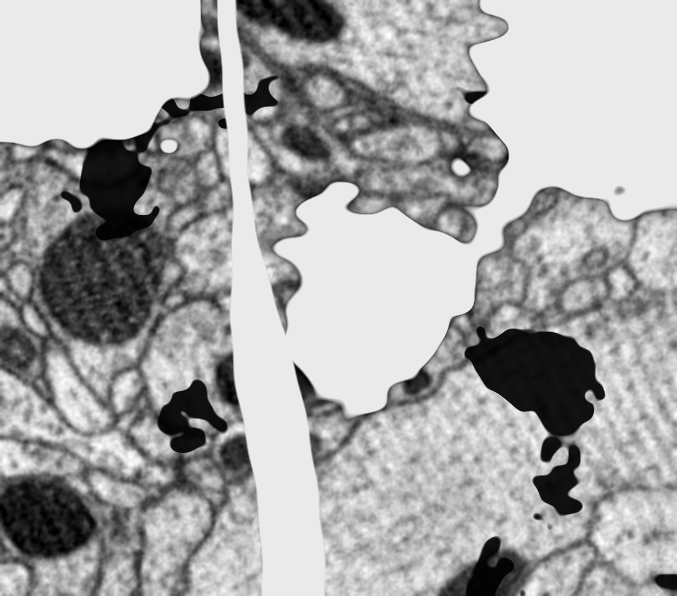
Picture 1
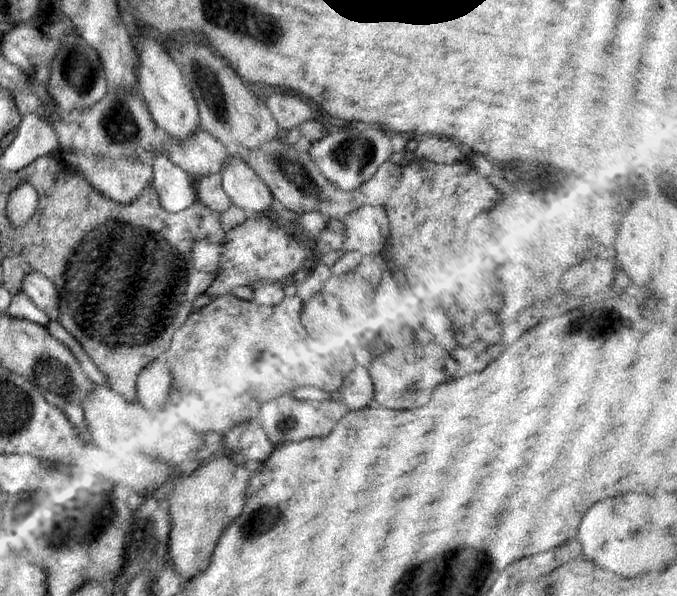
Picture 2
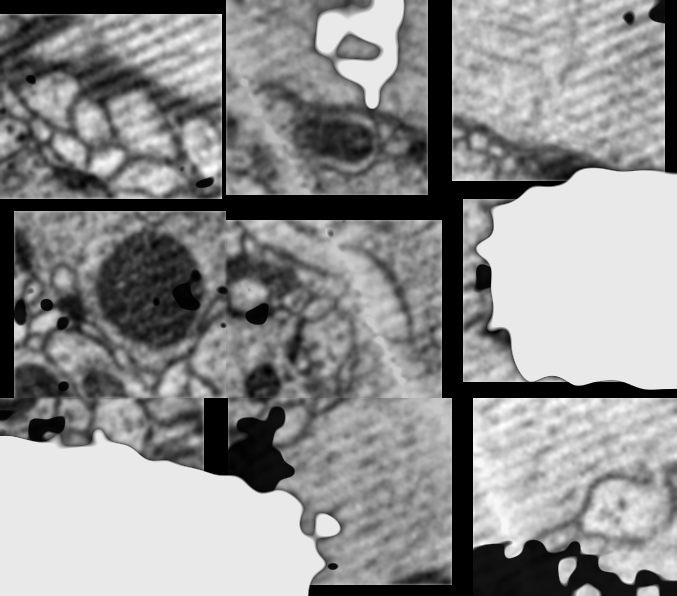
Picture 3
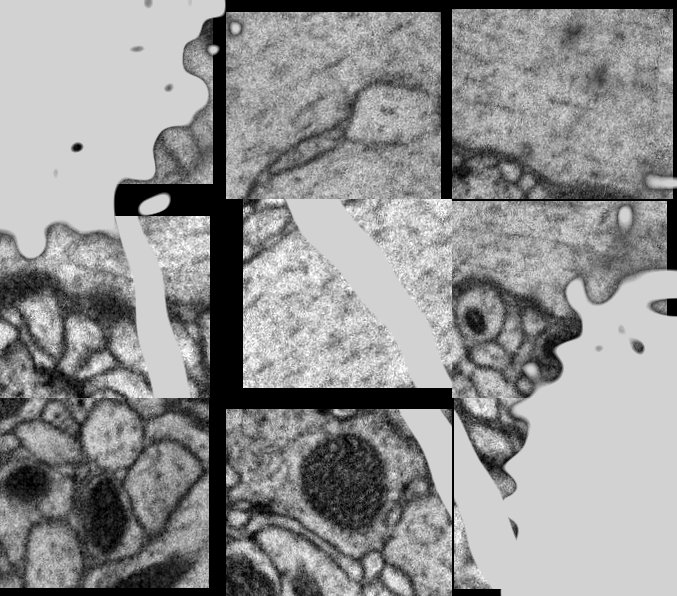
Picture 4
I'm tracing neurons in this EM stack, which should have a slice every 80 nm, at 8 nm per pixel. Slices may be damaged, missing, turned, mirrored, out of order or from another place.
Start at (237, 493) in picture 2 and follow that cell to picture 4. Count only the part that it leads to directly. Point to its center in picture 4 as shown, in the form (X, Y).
(163, 474)

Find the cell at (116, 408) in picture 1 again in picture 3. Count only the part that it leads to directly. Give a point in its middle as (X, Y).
(173, 385)

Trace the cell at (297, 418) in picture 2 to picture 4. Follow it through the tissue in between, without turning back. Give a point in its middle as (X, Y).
(257, 229)

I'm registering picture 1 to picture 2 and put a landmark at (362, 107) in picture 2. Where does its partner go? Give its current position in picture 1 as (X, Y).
(404, 97)

